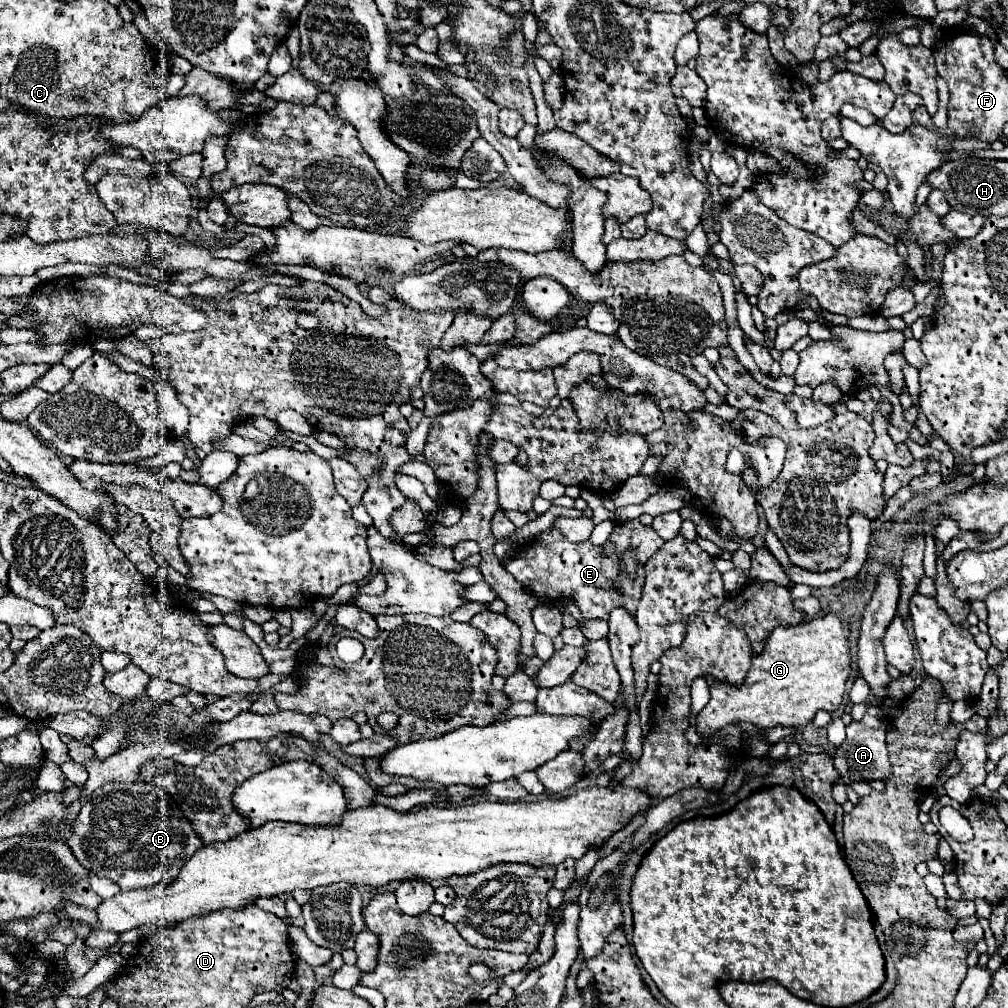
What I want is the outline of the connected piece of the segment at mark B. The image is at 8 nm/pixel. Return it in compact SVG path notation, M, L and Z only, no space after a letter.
M110 782L92 792L90 798L94 802L88 800L82 806L74 820L74 836L66 844L86 870L114 880L122 890L170 884L182 864L204 846L190 820L156 784Z

